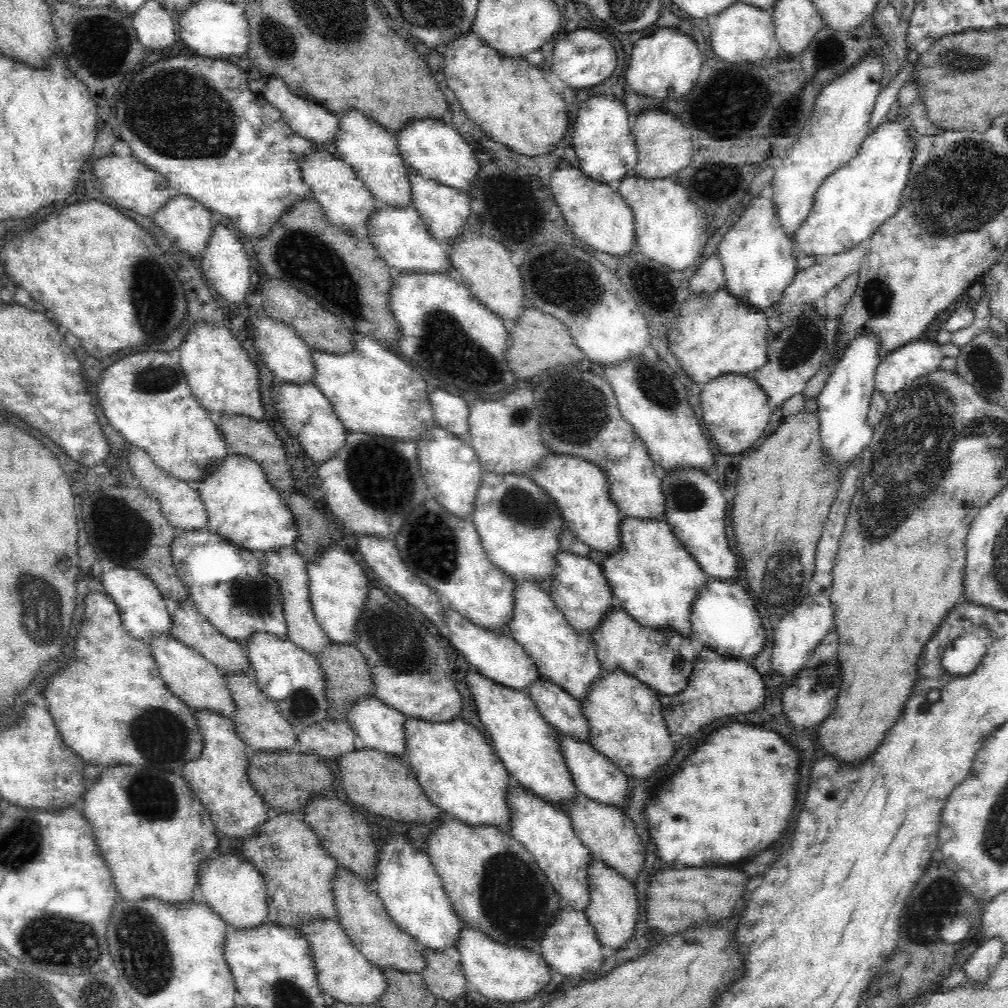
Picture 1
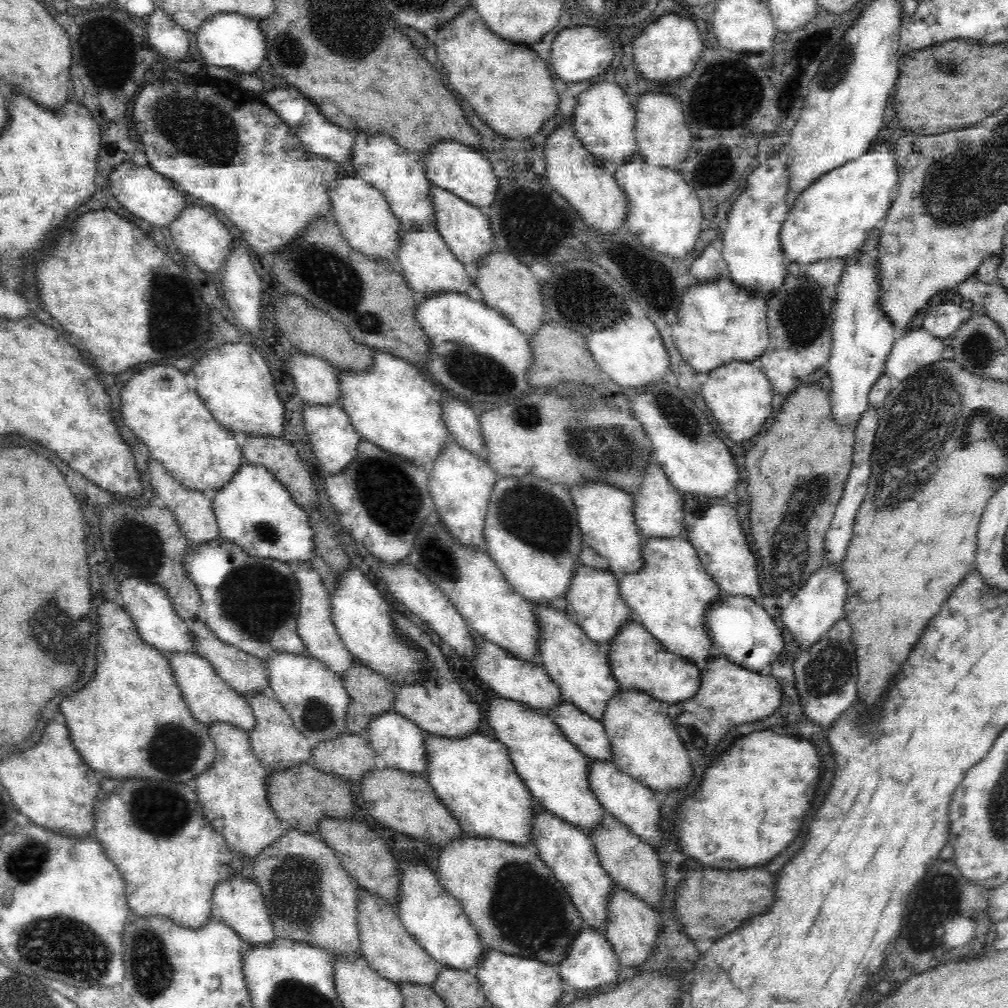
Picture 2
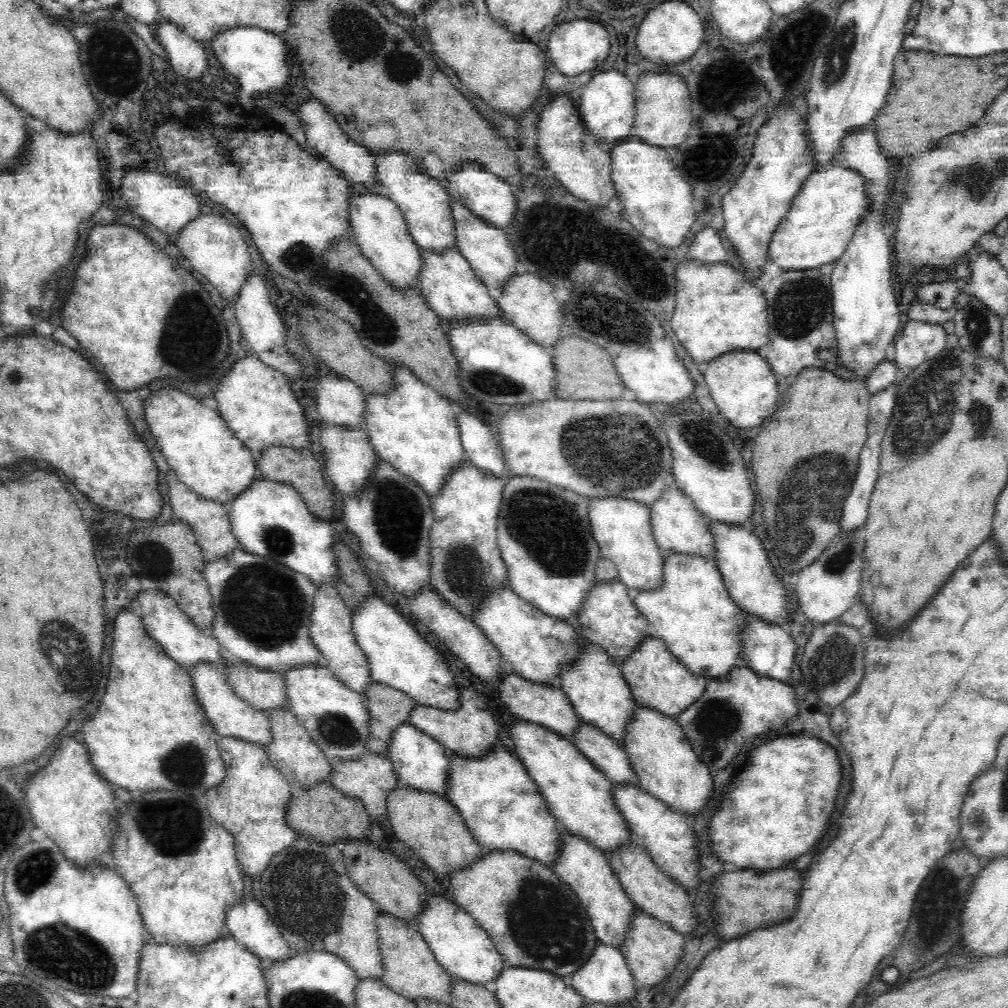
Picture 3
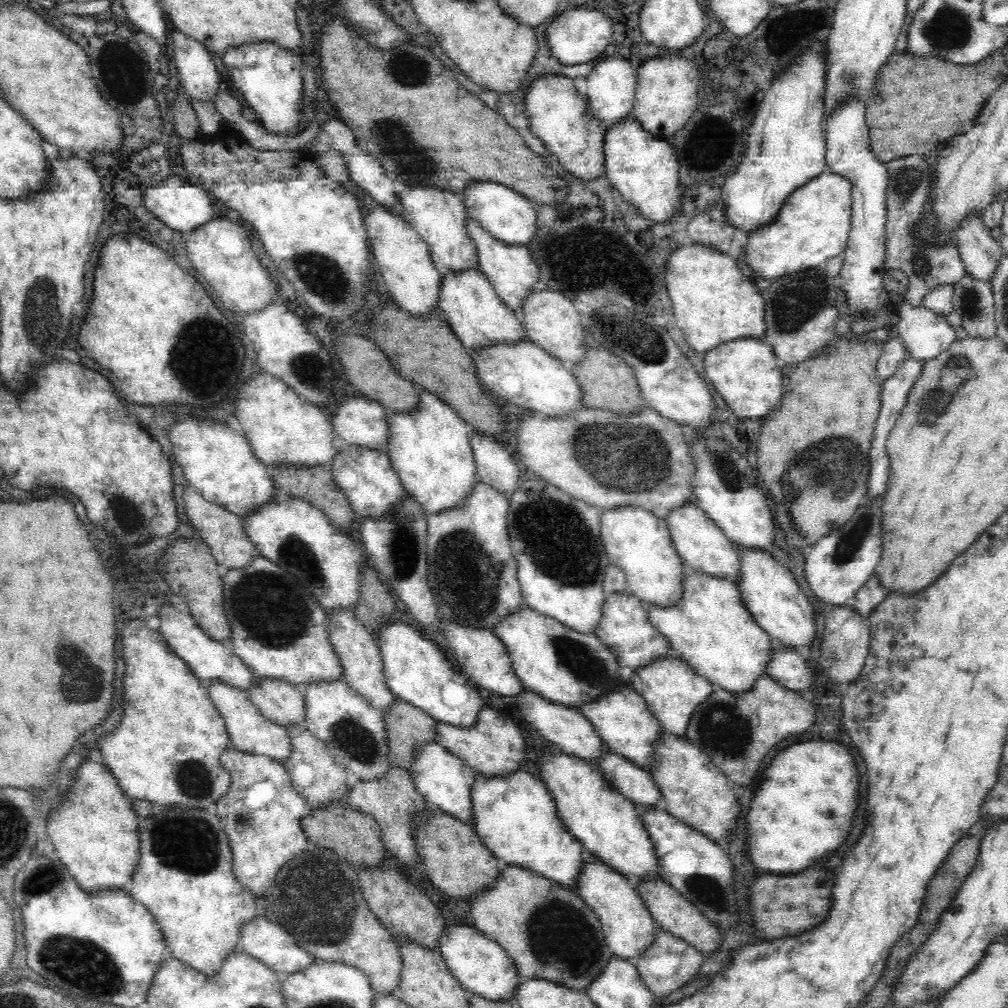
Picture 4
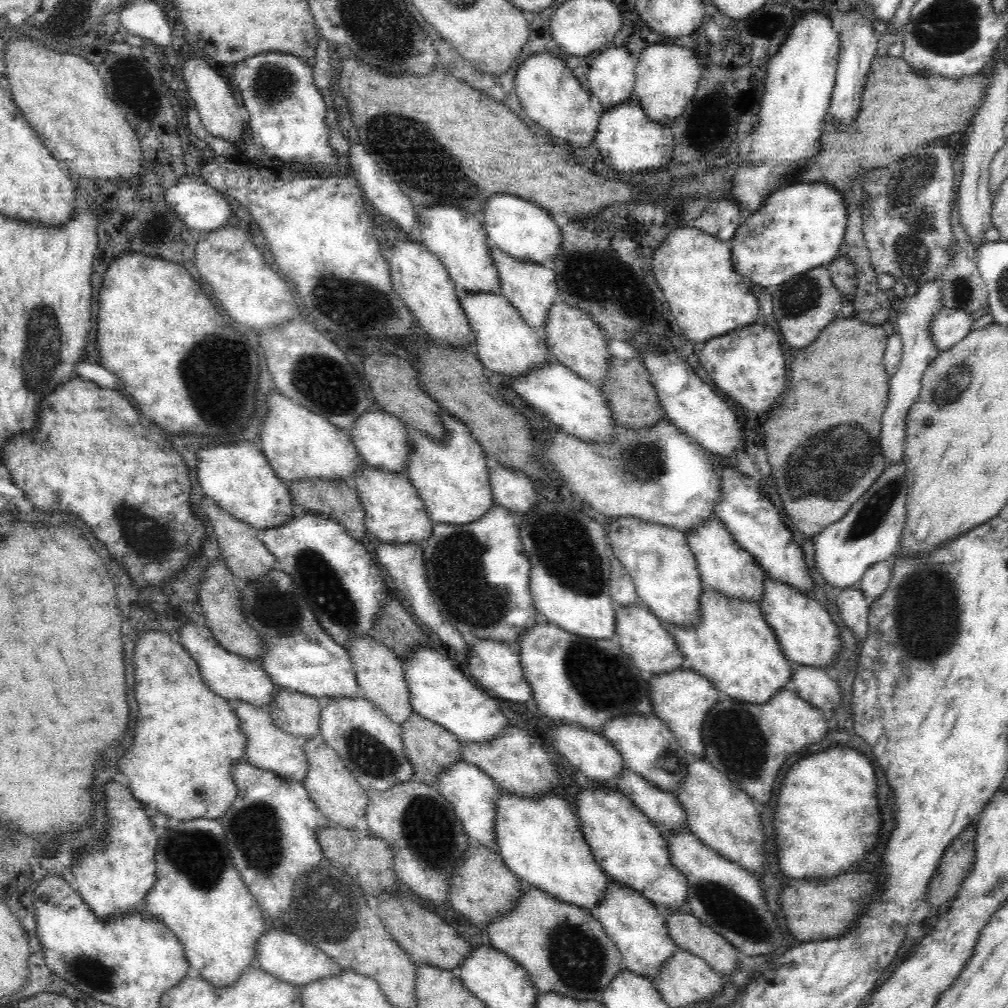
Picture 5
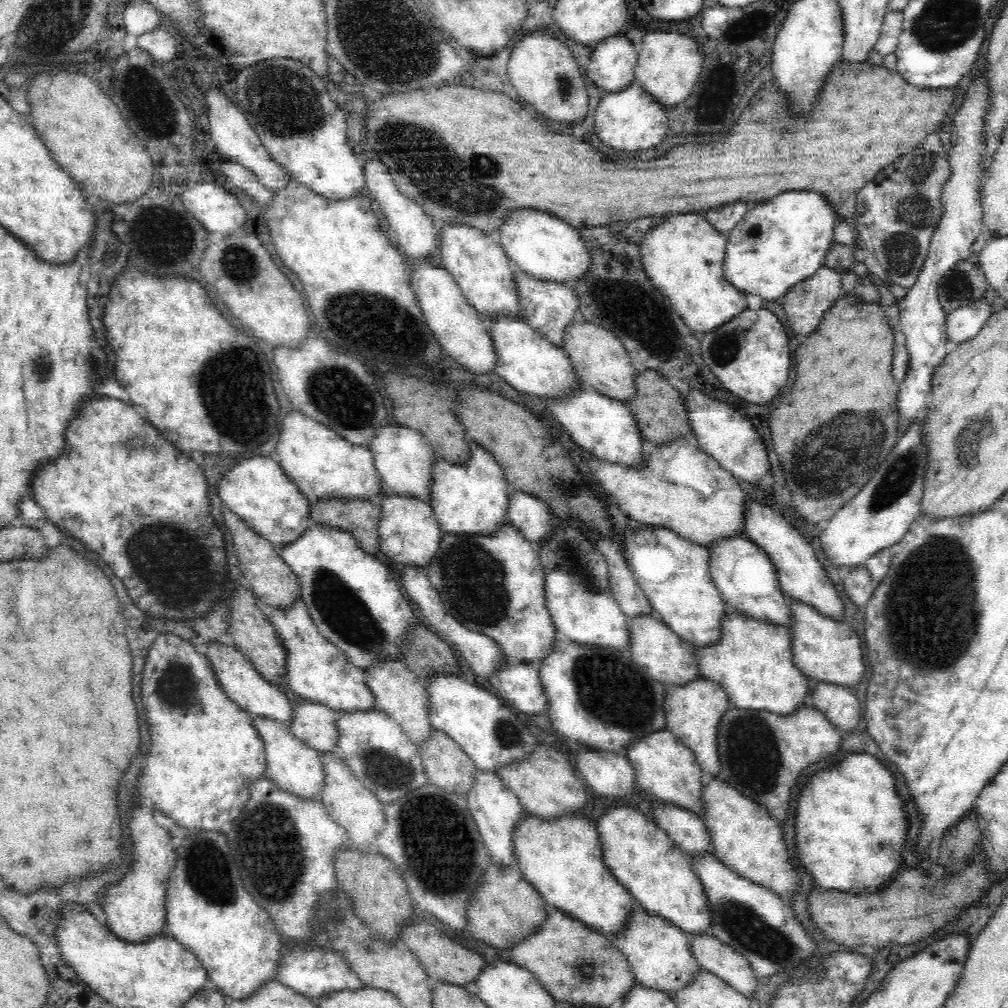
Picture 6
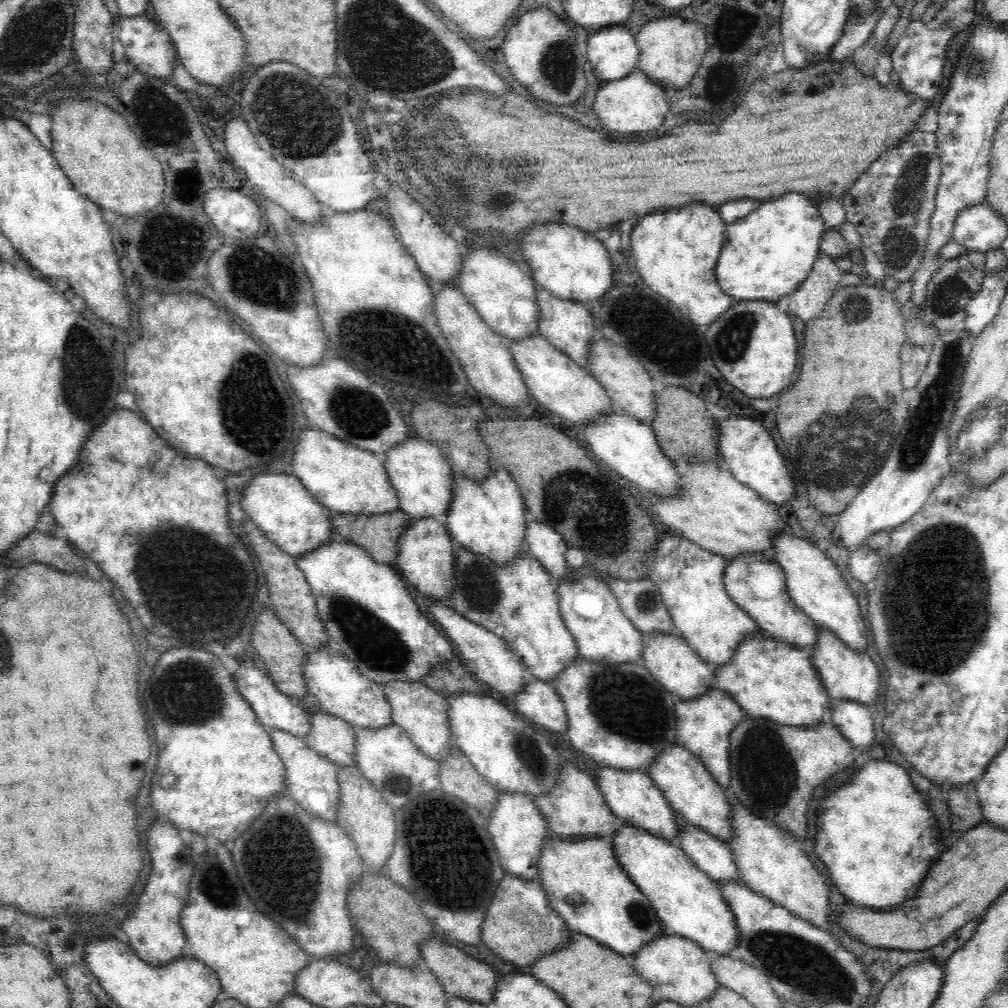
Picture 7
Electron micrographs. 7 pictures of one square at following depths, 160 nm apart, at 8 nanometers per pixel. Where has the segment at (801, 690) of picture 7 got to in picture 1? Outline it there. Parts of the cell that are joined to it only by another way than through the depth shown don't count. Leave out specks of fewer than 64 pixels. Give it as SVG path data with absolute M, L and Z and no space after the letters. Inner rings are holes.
M624 517L619 522L617 549L594 558L610 587L612 598L624 612L647 628L674 628L691 636L689 608L708 578L696 560L660 517Z

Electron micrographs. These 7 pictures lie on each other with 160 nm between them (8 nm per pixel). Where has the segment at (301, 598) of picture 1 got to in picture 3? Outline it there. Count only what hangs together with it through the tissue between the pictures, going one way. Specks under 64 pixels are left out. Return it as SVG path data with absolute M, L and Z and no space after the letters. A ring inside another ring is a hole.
M318 583L309 614L308 635L313 647L319 652L323 665L328 667L332 674L348 688L362 694L363 688L372 680L364 653L356 646L352 635L352 620L349 620L349 616L350 610L343 604L333 584Z

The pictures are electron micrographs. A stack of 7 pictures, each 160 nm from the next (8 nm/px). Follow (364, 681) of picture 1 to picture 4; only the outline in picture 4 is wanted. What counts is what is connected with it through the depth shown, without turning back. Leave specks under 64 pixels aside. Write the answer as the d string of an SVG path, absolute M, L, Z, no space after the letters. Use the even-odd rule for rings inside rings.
M394 697L384 711L386 760L391 766L408 768L413 748L424 741L434 741L434 719L402 698Z

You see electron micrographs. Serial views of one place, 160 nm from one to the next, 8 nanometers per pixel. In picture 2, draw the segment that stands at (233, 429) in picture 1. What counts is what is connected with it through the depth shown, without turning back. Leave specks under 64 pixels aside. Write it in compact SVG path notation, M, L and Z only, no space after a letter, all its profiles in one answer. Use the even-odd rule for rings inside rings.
M246 433L243 436L237 437L243 461L253 465L264 465L274 475L274 478L289 492L292 500L302 509L318 508L320 497L310 477L309 468L300 459L300 455L293 447L291 441L285 437L254 435L254 433Z

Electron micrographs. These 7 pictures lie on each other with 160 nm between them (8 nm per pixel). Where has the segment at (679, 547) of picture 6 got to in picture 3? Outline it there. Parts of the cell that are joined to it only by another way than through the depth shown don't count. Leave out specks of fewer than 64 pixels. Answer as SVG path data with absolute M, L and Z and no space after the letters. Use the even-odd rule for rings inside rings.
M603 496L589 497L589 527L600 556L610 560L618 570L619 580L628 590L654 590L662 584L662 554L649 530L649 506L634 499Z

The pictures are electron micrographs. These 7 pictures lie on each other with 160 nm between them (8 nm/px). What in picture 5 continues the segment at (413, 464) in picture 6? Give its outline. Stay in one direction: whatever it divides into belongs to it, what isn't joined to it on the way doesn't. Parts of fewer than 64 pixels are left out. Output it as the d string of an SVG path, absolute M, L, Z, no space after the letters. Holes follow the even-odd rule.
M378 407L360 413L346 430L358 454L363 456L365 464L382 471L394 471L406 476L403 466L405 454L408 452L407 432L408 429L400 420Z

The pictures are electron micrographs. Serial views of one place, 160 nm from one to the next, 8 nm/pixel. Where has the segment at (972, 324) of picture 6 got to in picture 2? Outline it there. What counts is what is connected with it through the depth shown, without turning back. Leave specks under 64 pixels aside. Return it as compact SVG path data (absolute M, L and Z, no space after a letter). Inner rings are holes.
M924 328L897 335L892 343L883 374L895 384L899 384L920 368L940 361L944 348L942 340Z

